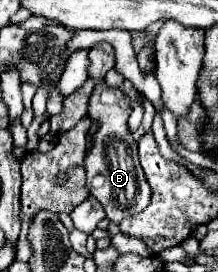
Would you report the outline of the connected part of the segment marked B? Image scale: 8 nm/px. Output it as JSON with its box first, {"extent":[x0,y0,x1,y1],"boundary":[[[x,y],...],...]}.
{"extent":[85,43,151,223],"boundary":[[[97,43],[89,51],[89,77],[95,81],[95,89],[89,101],[89,117],[97,123],[97,131],[91,137],[91,145],[85,155],[85,171],[87,171],[87,189],[91,195],[101,201],[107,211],[107,219],[113,223],[121,223],[121,219],[129,215],[141,213],[151,199],[151,191],[141,171],[139,155],[137,155],[137,141],[133,139],[127,119],[131,115],[131,103],[127,95],[119,89],[111,89],[105,83],[105,73],[113,69],[115,53],[109,43]]]}

